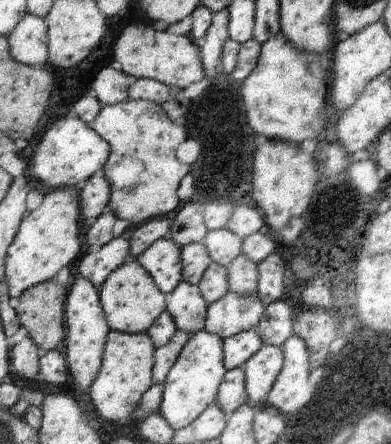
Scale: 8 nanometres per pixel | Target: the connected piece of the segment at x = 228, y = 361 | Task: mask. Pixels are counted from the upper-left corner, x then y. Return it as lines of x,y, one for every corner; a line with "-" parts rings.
247,330
224,340
224,360
227,371
244,365
264,346
263,338
257,330

